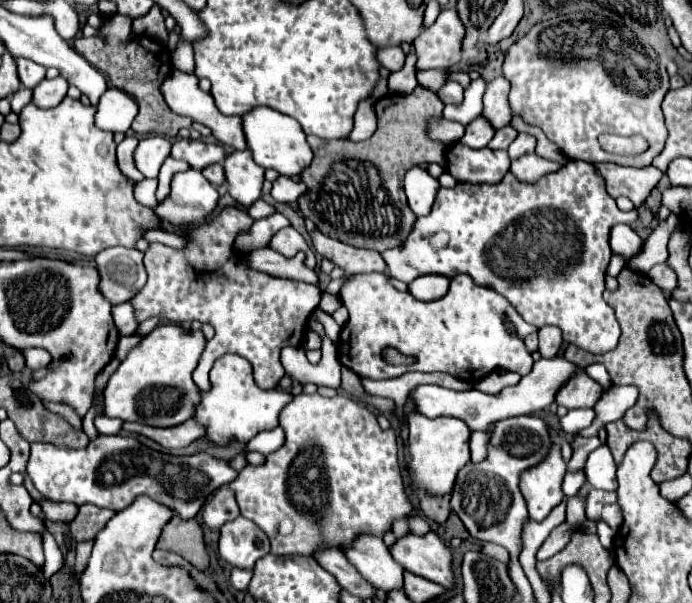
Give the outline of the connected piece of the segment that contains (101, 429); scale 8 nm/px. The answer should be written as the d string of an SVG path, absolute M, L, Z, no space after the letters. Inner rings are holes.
M97 414L94 424L99 434L119 434L123 422L117 420L117 418L107 418L107 416Z

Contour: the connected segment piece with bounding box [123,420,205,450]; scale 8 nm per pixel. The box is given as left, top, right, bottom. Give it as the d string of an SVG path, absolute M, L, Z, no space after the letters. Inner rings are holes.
M187 420L175 428L147 428L143 424L123 424L123 430L129 434L141 434L151 438L153 442L157 442L161 448L165 450L177 450L177 448L185 448L191 442L199 440L201 436L205 436L203 428L199 428L199 424L195 426L195 420Z

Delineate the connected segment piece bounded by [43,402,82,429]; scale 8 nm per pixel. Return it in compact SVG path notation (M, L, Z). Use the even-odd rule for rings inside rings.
M43 402L44 405L52 413L62 416L72 427L75 429L82 428L82 421L79 416L76 414L75 410L70 406L54 403L54 402Z

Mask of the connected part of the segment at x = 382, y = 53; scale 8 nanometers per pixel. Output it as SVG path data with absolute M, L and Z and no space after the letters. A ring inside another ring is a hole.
M395 46L395 48L381 48L381 50L377 50L377 56L379 56L381 66L385 66L391 72L397 72L397 70L403 68L405 56L403 56L403 50L399 46Z

